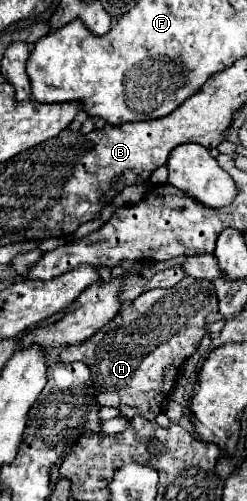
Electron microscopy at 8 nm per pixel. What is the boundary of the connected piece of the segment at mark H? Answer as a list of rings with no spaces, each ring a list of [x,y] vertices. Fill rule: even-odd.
[[[183,278],[177,286],[163,290],[147,290],[133,304],[125,306],[111,322],[107,322],[97,334],[87,338],[81,344],[73,344],[61,350],[61,362],[85,362],[91,370],[91,382],[95,390],[95,400],[99,406],[119,408],[119,416],[131,420],[133,416],[143,416],[147,420],[155,420],[161,412],[165,400],[171,394],[171,388],[177,382],[177,376],[169,376],[171,370],[179,368],[195,350],[199,340],[205,336],[205,316],[217,314],[217,296],[215,288],[209,280]]]

